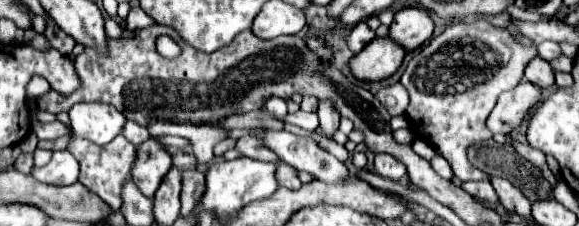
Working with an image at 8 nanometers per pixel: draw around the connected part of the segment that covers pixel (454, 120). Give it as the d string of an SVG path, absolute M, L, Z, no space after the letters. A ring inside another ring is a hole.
M472 19L470 23L456 23L446 27L440 35L432 37L404 69L404 87L410 93L408 117L414 125L414 133L436 145L444 159L452 165L454 175L461 181L488 179L488 174L470 165L466 159L466 147L492 139L492 131L486 127L486 117L494 109L500 93L514 89L522 77L526 65L538 55L536 45L524 45L512 37L508 29L494 27L488 19ZM436 85L476 85L464 93L438 93Z

